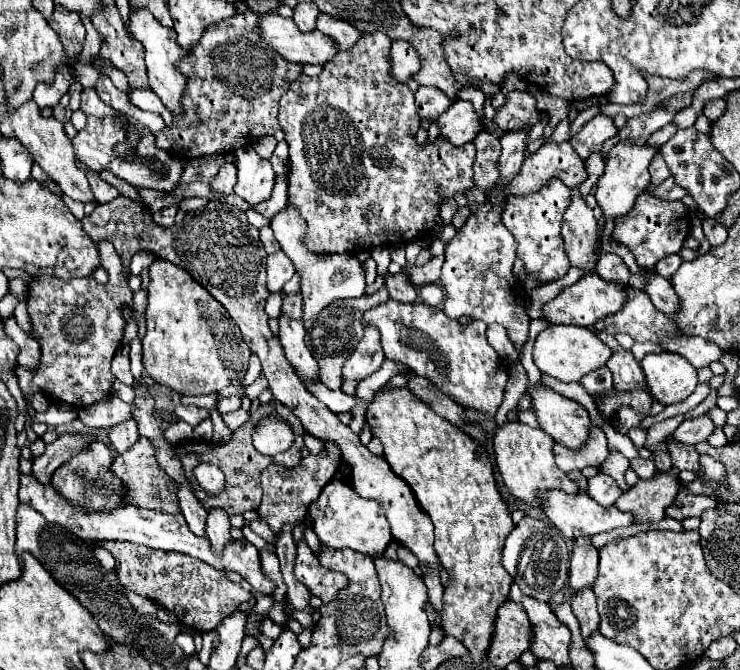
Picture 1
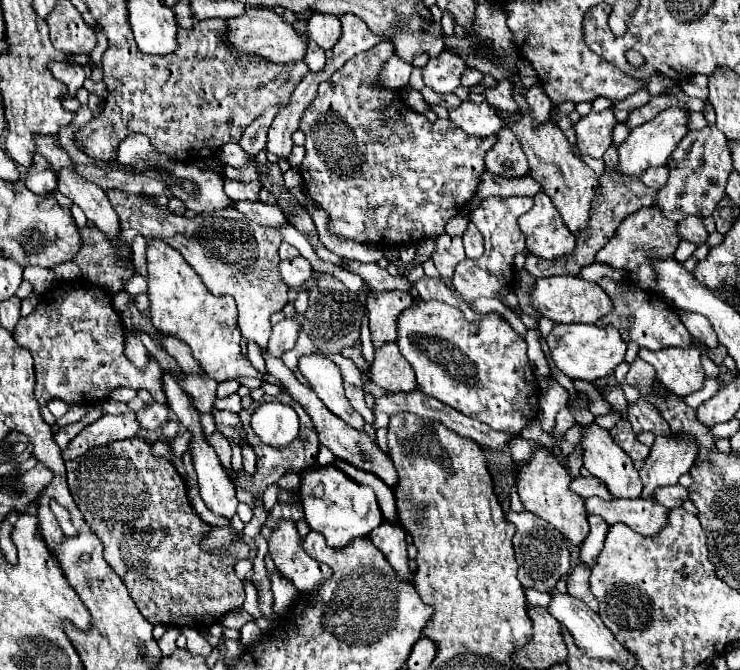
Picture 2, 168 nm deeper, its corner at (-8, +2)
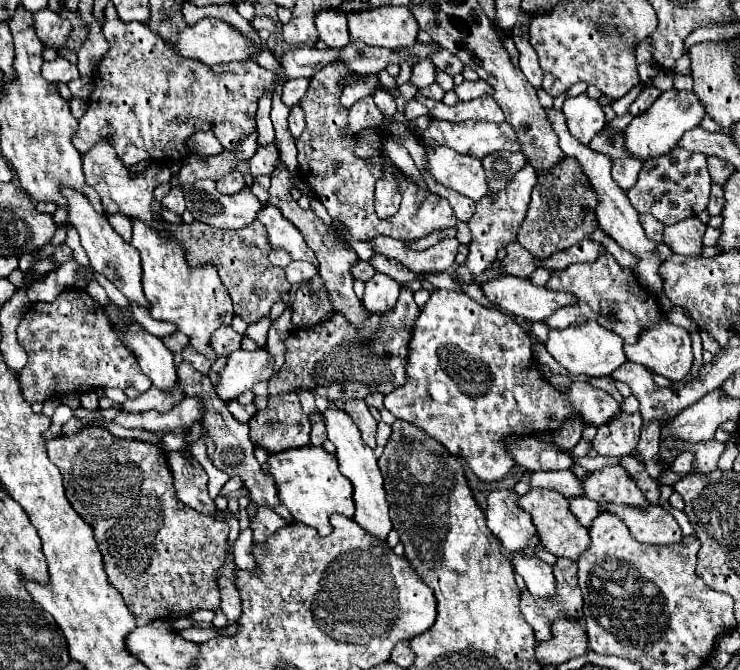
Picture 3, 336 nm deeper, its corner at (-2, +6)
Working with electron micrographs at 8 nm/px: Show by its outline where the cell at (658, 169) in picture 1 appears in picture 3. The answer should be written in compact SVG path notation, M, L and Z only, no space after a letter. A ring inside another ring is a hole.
M634 157L616 159L616 161L614 161L614 167L612 167L612 177L614 177L614 181L616 181L624 191L628 191L630 187L636 185L638 173L640 173L642 165L644 165L644 161L636 161Z

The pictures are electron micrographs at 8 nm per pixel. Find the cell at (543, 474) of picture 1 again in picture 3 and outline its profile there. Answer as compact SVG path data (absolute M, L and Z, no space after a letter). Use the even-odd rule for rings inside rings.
M532 487L526 495L522 495L518 499L518 505L532 515L532 521L538 529L538 537L542 541L542 545L552 551L556 557L568 557L568 559L578 559L580 553L588 547L588 529L576 521L574 513L570 511L570 503L564 495L552 491L552 489L544 489L544 487Z

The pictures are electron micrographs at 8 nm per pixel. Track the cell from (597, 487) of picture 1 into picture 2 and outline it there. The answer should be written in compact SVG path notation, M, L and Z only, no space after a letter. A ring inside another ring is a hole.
M576 477L572 479L570 483L570 489L580 495L582 499L588 499L588 497L600 497L600 499L612 499L606 485L602 485L602 481L598 481L596 477Z

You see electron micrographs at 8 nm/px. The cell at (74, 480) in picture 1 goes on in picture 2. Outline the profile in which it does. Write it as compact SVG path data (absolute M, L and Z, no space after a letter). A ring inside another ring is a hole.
M142 437L114 441L102 447L94 447L80 459L66 461L70 493L82 511L86 523L104 543L104 559L118 573L138 611L152 625L174 625L174 627L196 627L204 629L214 625L228 611L240 609L244 603L242 581L234 573L236 561L248 555L248 545L238 539L228 545L226 551L206 551L202 549L202 539L208 535L210 525L206 525L192 509L186 483L166 457L154 457L150 443Z

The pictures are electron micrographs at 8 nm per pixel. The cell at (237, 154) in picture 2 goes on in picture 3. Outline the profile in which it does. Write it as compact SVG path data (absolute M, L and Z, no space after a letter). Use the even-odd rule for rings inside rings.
M196 133L192 139L188 139L188 147L190 147L190 151L200 153L200 155L222 153L222 145L218 143L216 137L212 137L212 133Z

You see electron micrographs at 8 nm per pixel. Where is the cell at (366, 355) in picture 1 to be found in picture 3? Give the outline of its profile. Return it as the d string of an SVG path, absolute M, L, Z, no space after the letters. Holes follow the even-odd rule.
M376 273L366 283L366 291L364 291L362 299L370 313L384 315L396 307L398 293L400 293L400 285L394 279L390 279L384 273Z

